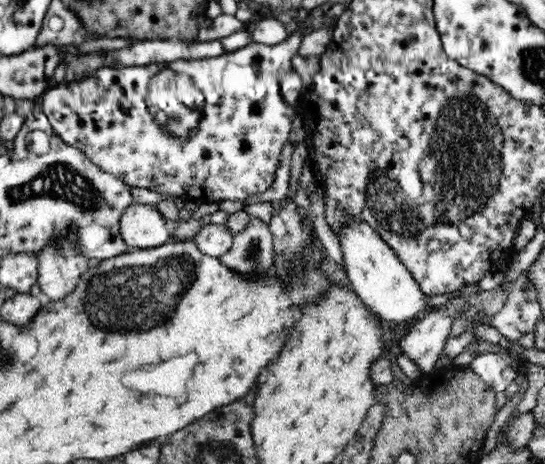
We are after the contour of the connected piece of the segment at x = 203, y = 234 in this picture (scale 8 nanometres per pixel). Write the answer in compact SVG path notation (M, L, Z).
M209 223L201 227L193 241L203 254L220 258L231 248L233 235L225 225Z

